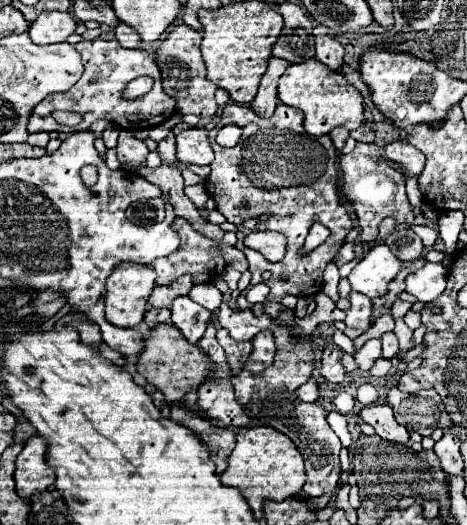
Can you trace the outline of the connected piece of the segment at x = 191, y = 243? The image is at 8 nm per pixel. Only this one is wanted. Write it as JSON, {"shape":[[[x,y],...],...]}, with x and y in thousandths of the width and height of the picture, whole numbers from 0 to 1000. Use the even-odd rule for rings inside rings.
{"shape":[[[381,415],[381,446],[385,446],[385,469],[368,484],[360,484],[351,491],[334,491],[334,495],[321,499],[321,507],[338,518],[334,541],[338,545],[360,545],[360,541],[368,541],[377,530],[385,530],[394,522],[407,522],[415,541],[467,533],[475,526],[480,510],[484,510],[484,499],[480,499],[480,491],[475,491],[475,484],[471,484],[471,476],[463,469],[463,461],[433,450],[433,446],[424,446],[394,415]]]}

